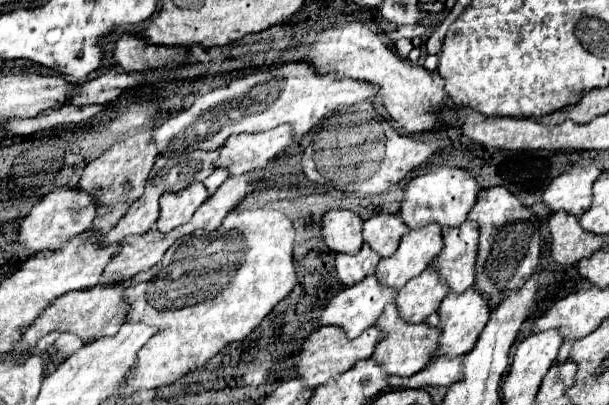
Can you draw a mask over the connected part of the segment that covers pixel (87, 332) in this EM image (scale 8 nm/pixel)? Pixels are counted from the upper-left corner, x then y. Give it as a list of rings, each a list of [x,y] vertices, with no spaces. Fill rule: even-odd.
[[[104,282],[104,284],[98,284],[94,288],[88,288],[88,290],[80,290],[80,292],[66,292],[62,298],[58,298],[54,304],[50,304],[40,316],[38,320],[28,326],[28,328],[22,328],[22,342],[18,346],[20,352],[26,352],[40,336],[52,332],[52,330],[62,330],[62,332],[74,332],[78,334],[82,340],[92,342],[100,336],[112,336],[118,332],[120,324],[126,320],[126,312],[130,308],[130,304],[124,300],[124,290],[126,290],[126,284],[124,282]]]

